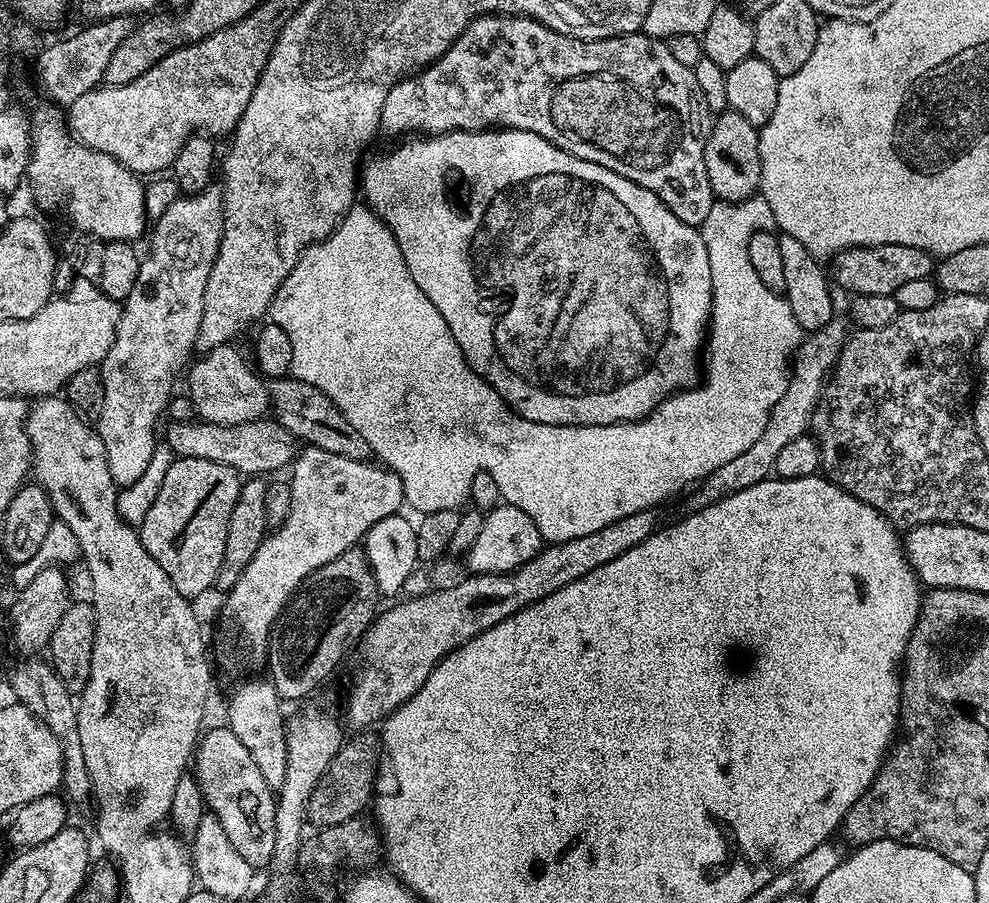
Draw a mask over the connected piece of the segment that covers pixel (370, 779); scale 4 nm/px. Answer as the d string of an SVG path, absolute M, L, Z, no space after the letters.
M364 740L361 744L345 742L338 750L338 754L330 762L326 779L316 785L314 794L308 803L309 821L320 819L327 826L338 826L338 822L346 822L350 818L361 815L364 808L373 803L376 791L376 777L382 764L382 752L370 741Z

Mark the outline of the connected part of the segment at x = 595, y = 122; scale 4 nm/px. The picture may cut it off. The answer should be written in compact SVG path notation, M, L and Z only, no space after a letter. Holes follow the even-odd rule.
M479 16L475 22L464 33L462 33L455 42L450 46L450 50L446 50L446 54L442 54L434 63L429 64L427 68L417 71L415 74L405 75L395 86L390 90L390 94L386 94L386 102L382 106L382 114L380 115L380 132L388 136L400 136L396 138L404 138L409 134L427 134L429 136L440 136L443 132L482 132L485 130L499 130L501 128L513 128L514 130L526 130L530 134L538 134L542 138L546 138L546 142L550 142L554 146L558 146L562 150L566 150L570 154L574 154L578 158L582 158L586 162L594 162L600 166L606 166L606 170L614 170L618 174L622 174L626 178L630 178L635 184L641 184L646 190L650 190L656 195L659 200L664 203L674 213L675 216L682 222L693 226L699 226L706 218L706 214L710 214L714 197L712 194L712 187L710 186L710 178L706 178L706 158L704 151L706 150L706 138L708 137L708 129L710 127L710 113L706 102L702 98L702 90L698 90L698 78L694 78L691 68L682 66L682 62L677 62L674 54L670 54L667 43L663 39L640 34L633 34L631 36L612 36L609 40L579 40L573 36L566 34L558 34L554 30L547 28L542 22L531 20L528 16ZM644 51L652 52L652 56L644 56ZM636 88L652 88L652 92L656 96L660 96L660 100L664 104L652 105L642 93Z

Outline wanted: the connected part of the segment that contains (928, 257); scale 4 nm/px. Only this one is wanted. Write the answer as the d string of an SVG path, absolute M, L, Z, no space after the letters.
M877 244L863 248L846 248L831 257L830 276L837 285L848 291L848 294L865 296L866 294L886 294L895 296L898 286L906 282L915 282L918 278L929 278L934 272L934 257L931 252L918 250L918 246L902 246L901 244Z

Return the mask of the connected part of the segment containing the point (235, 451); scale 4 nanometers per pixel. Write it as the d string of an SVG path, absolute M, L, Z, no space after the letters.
M261 418L241 424L209 424L194 419L181 424L172 422L167 426L166 443L177 457L206 458L206 462L222 462L248 478L268 474L264 472L276 472L279 468L287 469L298 455L296 437L275 418Z

